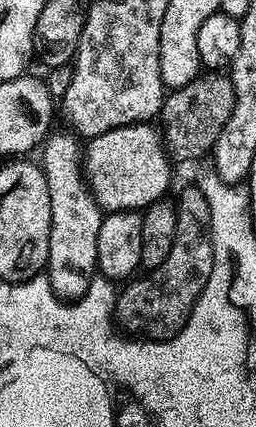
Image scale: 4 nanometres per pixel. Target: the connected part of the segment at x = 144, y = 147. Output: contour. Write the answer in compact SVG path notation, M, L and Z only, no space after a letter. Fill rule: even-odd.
M132 123L88 140L83 151L83 174L93 200L102 212L141 211L160 200L169 187L169 165L162 136L156 126Z

